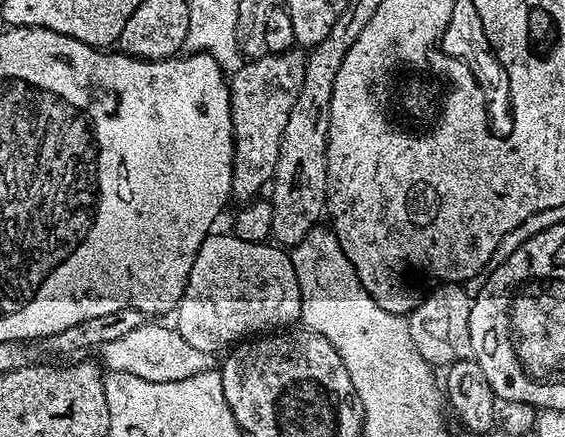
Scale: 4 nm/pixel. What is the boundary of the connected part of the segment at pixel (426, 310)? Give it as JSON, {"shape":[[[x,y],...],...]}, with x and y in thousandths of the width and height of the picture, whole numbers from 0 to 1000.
{"shape":[[[786,645],[754,682],[742,689],[738,703],[722,719],[724,762],[736,801],[754,828],[768,842],[786,842],[807,826],[837,822],[834,773],[834,700],[837,684],[807,645]]]}

